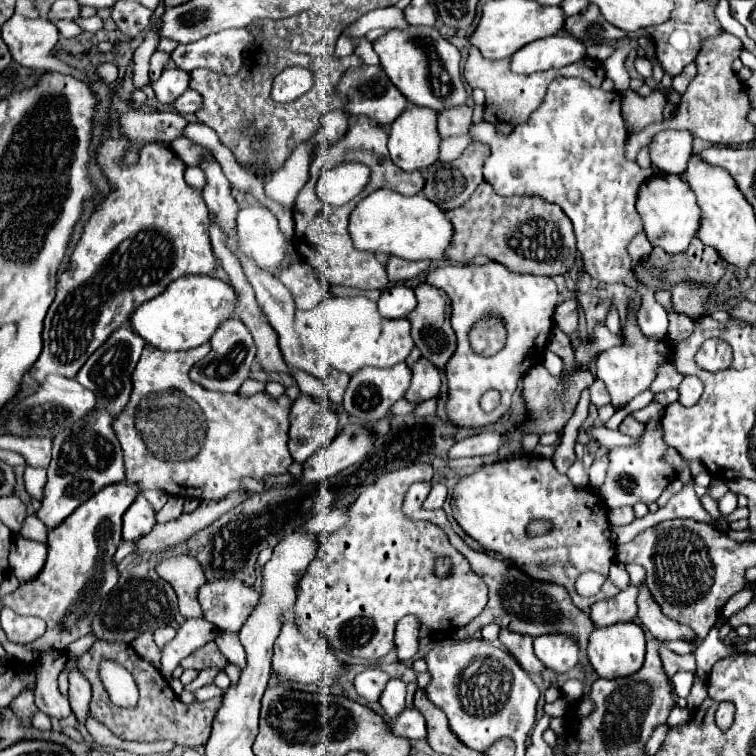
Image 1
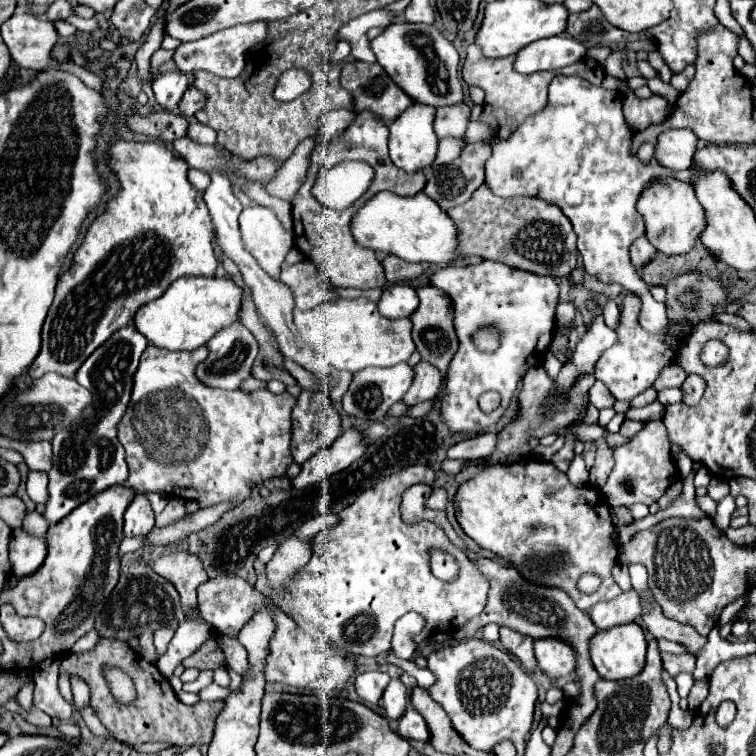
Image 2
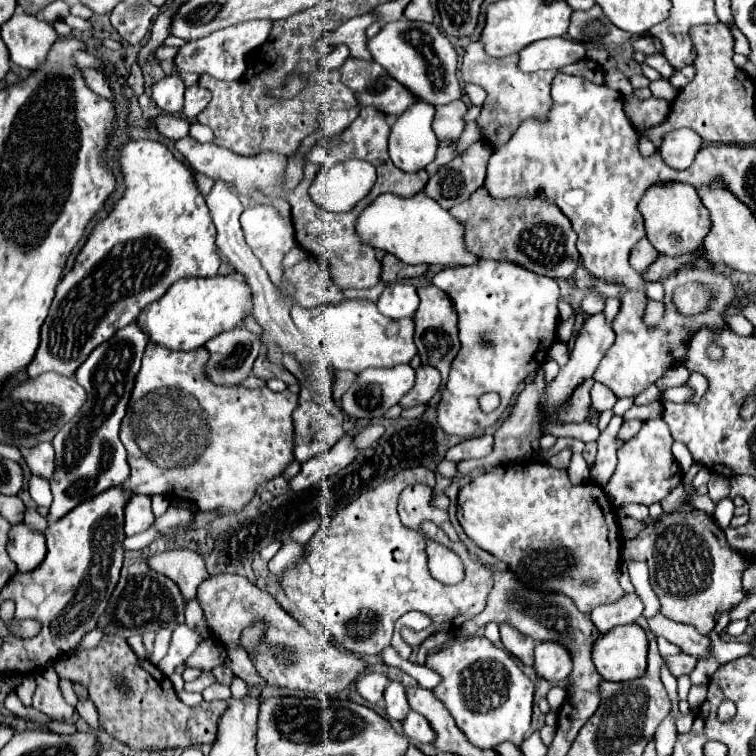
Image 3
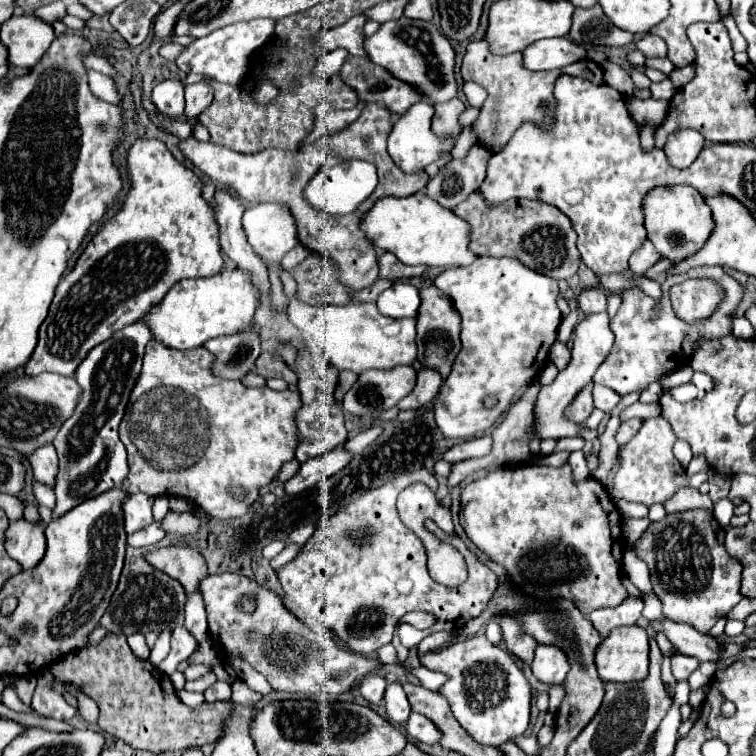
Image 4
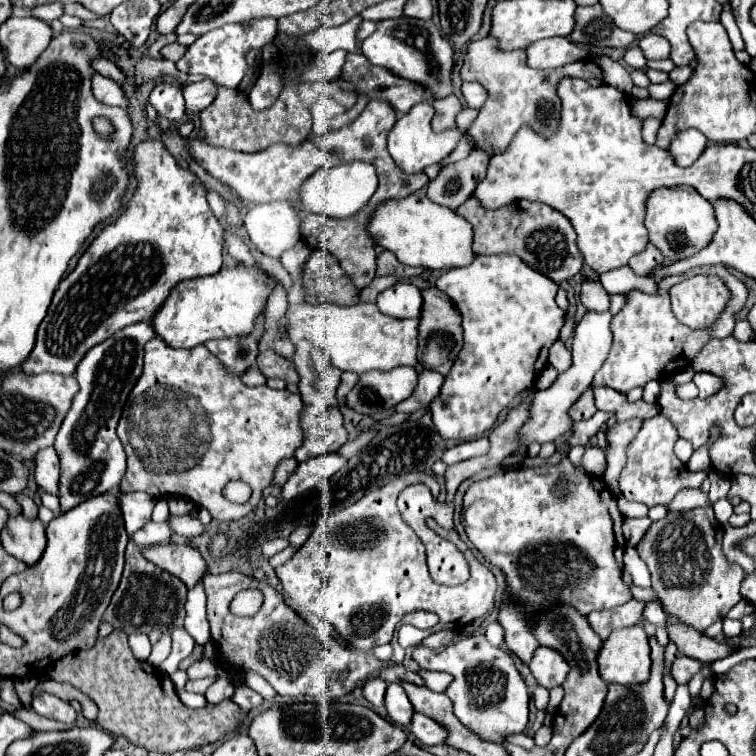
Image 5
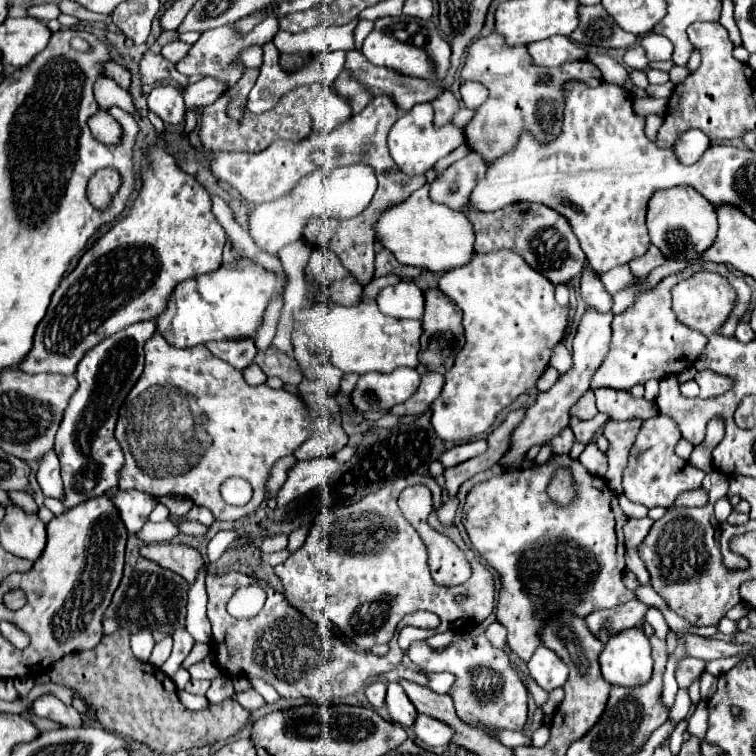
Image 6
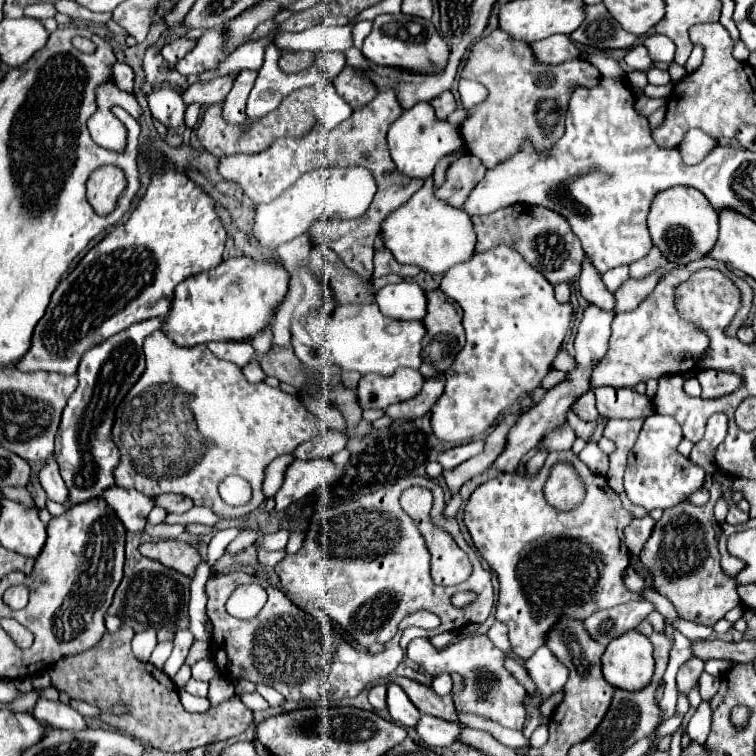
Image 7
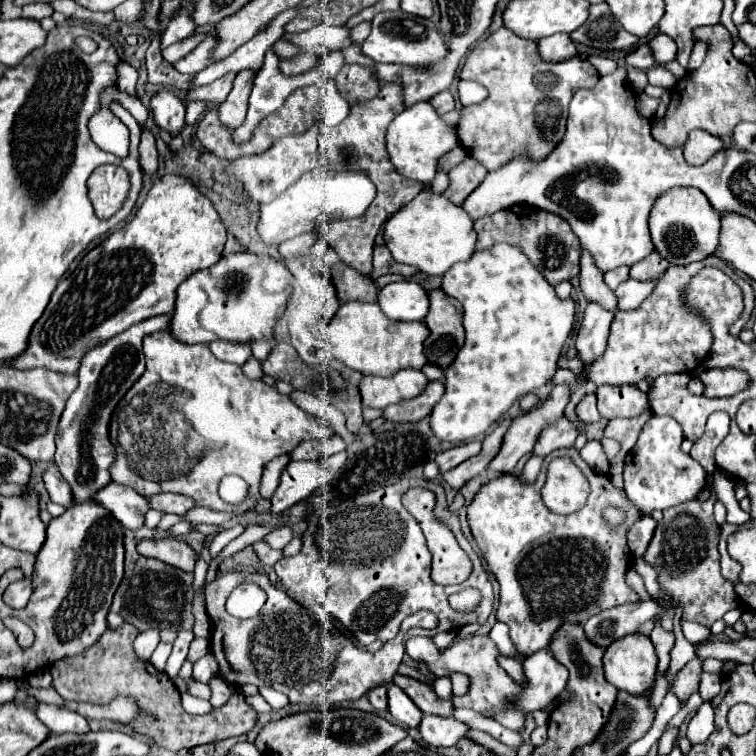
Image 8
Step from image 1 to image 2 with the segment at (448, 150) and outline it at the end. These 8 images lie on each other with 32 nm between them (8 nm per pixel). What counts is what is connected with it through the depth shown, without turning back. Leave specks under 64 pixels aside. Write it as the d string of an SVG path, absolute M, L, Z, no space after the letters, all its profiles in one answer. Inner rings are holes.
M444 138L439 141L437 156L431 165L433 169L442 165L450 164L458 156L465 146L464 139L461 138Z

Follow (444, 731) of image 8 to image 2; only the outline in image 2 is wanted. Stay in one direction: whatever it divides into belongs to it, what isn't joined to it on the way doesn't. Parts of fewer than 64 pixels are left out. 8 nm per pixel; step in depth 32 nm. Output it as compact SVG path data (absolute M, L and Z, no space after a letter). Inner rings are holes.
M412 708L398 720L398 734L410 740L420 740L420 742L430 742L430 730L426 720Z

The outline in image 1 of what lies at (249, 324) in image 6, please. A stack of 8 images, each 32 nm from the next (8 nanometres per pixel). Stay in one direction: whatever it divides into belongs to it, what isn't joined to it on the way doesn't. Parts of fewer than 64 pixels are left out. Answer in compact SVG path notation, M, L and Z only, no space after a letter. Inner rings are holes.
M184 276L174 280L156 300L148 300L148 304L136 308L130 326L160 350L192 350L208 342L218 326L232 318L236 300L234 286L224 280L214 276Z

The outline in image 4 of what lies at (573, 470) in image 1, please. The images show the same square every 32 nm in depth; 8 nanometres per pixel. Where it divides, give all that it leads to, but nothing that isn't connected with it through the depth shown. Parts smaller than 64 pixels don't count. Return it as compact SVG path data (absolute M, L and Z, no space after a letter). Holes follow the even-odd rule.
M582 450L570 452L568 462L572 464L572 470L574 470L576 480L584 480L584 476L590 476L590 472L588 472L588 468L586 468L586 462L584 462L584 452L582 452Z

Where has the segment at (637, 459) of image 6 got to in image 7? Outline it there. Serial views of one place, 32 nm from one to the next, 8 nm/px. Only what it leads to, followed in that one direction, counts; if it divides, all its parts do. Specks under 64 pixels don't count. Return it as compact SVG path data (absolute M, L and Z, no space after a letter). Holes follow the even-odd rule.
M652 414L646 418L640 430L640 438L636 440L632 452L628 454L624 474L626 496L630 498L632 504L642 506L648 512L654 508L666 510L702 488L706 472L698 464L694 464L688 456L682 456L678 452L680 440L682 440L682 428L676 420L672 420L672 416Z

